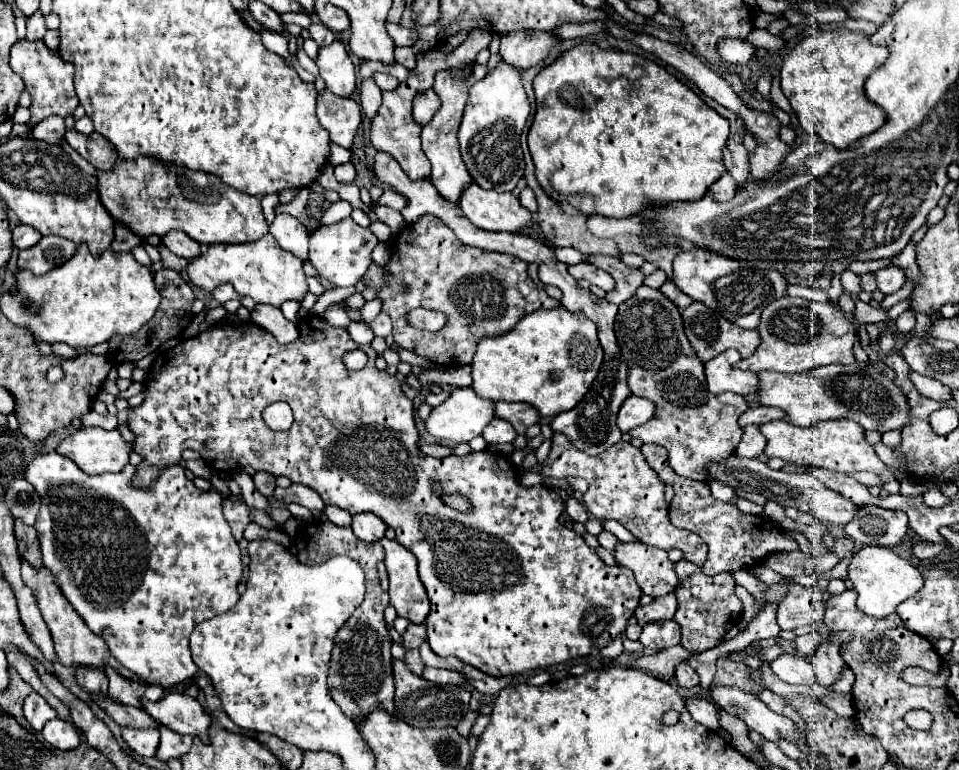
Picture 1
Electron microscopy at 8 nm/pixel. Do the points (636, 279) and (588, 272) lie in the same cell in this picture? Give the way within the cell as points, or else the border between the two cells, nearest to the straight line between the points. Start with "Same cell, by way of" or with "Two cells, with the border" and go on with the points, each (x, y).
Two cells, with the border (586, 261), (587, 263), (593, 264), (594, 266), (597, 266), (598, 268), (605, 270), (614, 279), (614, 289), (611, 292), (607, 293)

